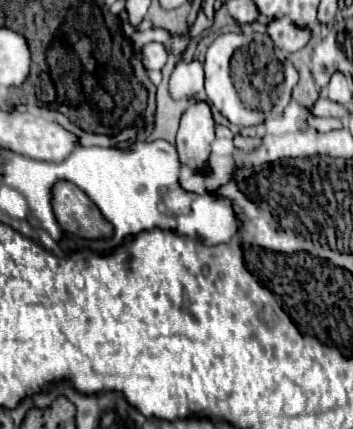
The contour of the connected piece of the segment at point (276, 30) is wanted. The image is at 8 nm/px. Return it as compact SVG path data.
M273 21L267 27L267 33L273 43L283 51L299 51L309 41L309 31L297 29L295 25L289 25L289 21Z

